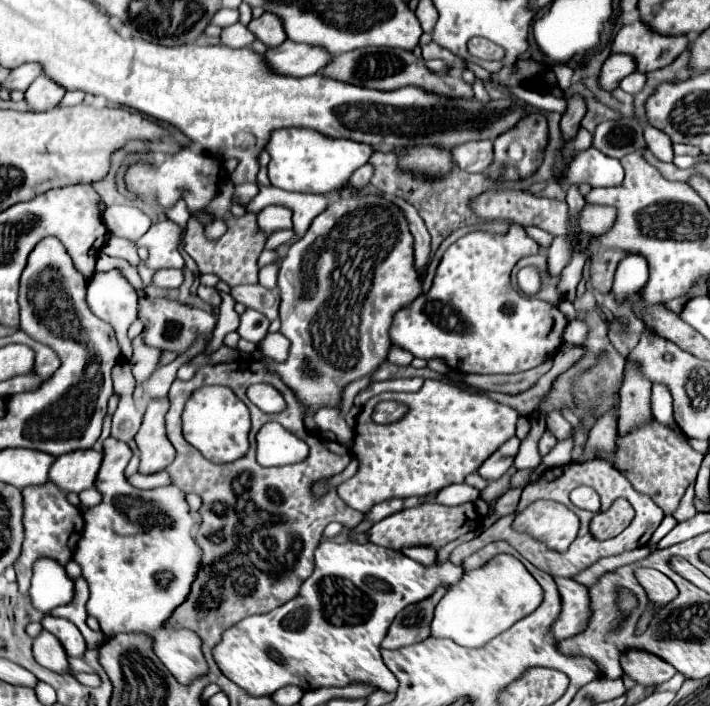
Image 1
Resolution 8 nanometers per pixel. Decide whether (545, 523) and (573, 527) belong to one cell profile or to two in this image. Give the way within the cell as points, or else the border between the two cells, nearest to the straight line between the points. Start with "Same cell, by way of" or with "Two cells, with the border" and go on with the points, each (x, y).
Same cell, by way of (559, 525)

